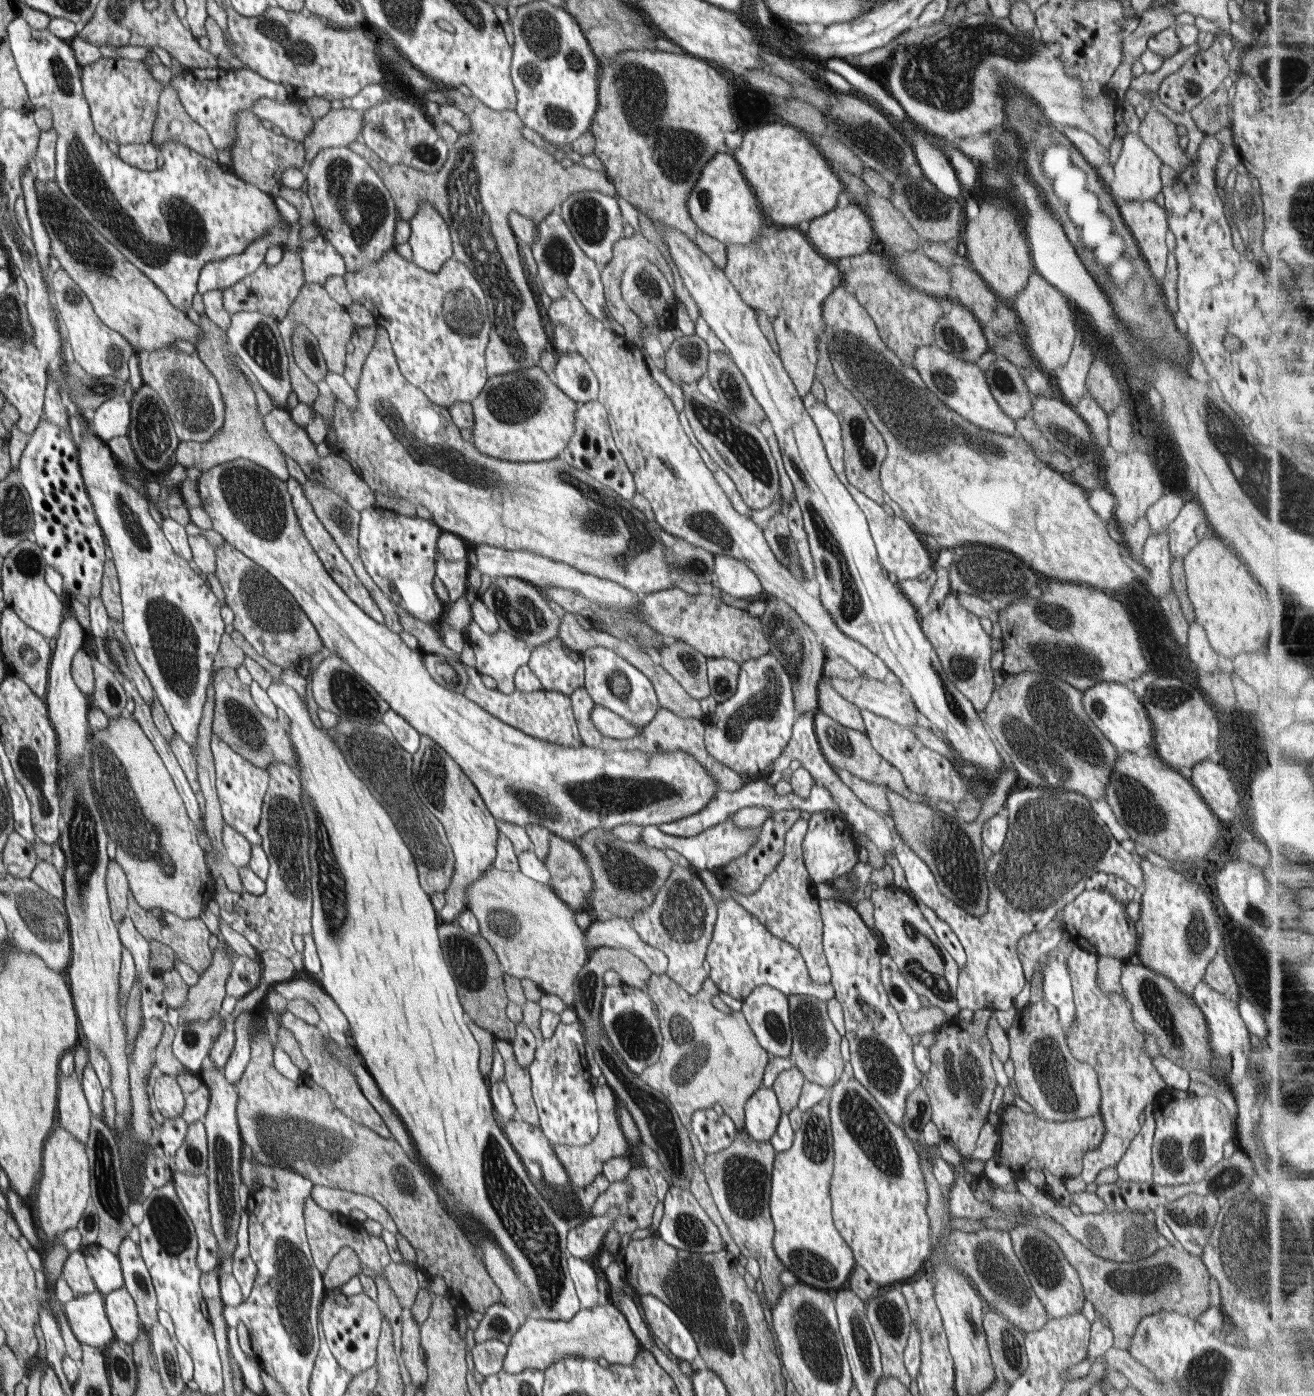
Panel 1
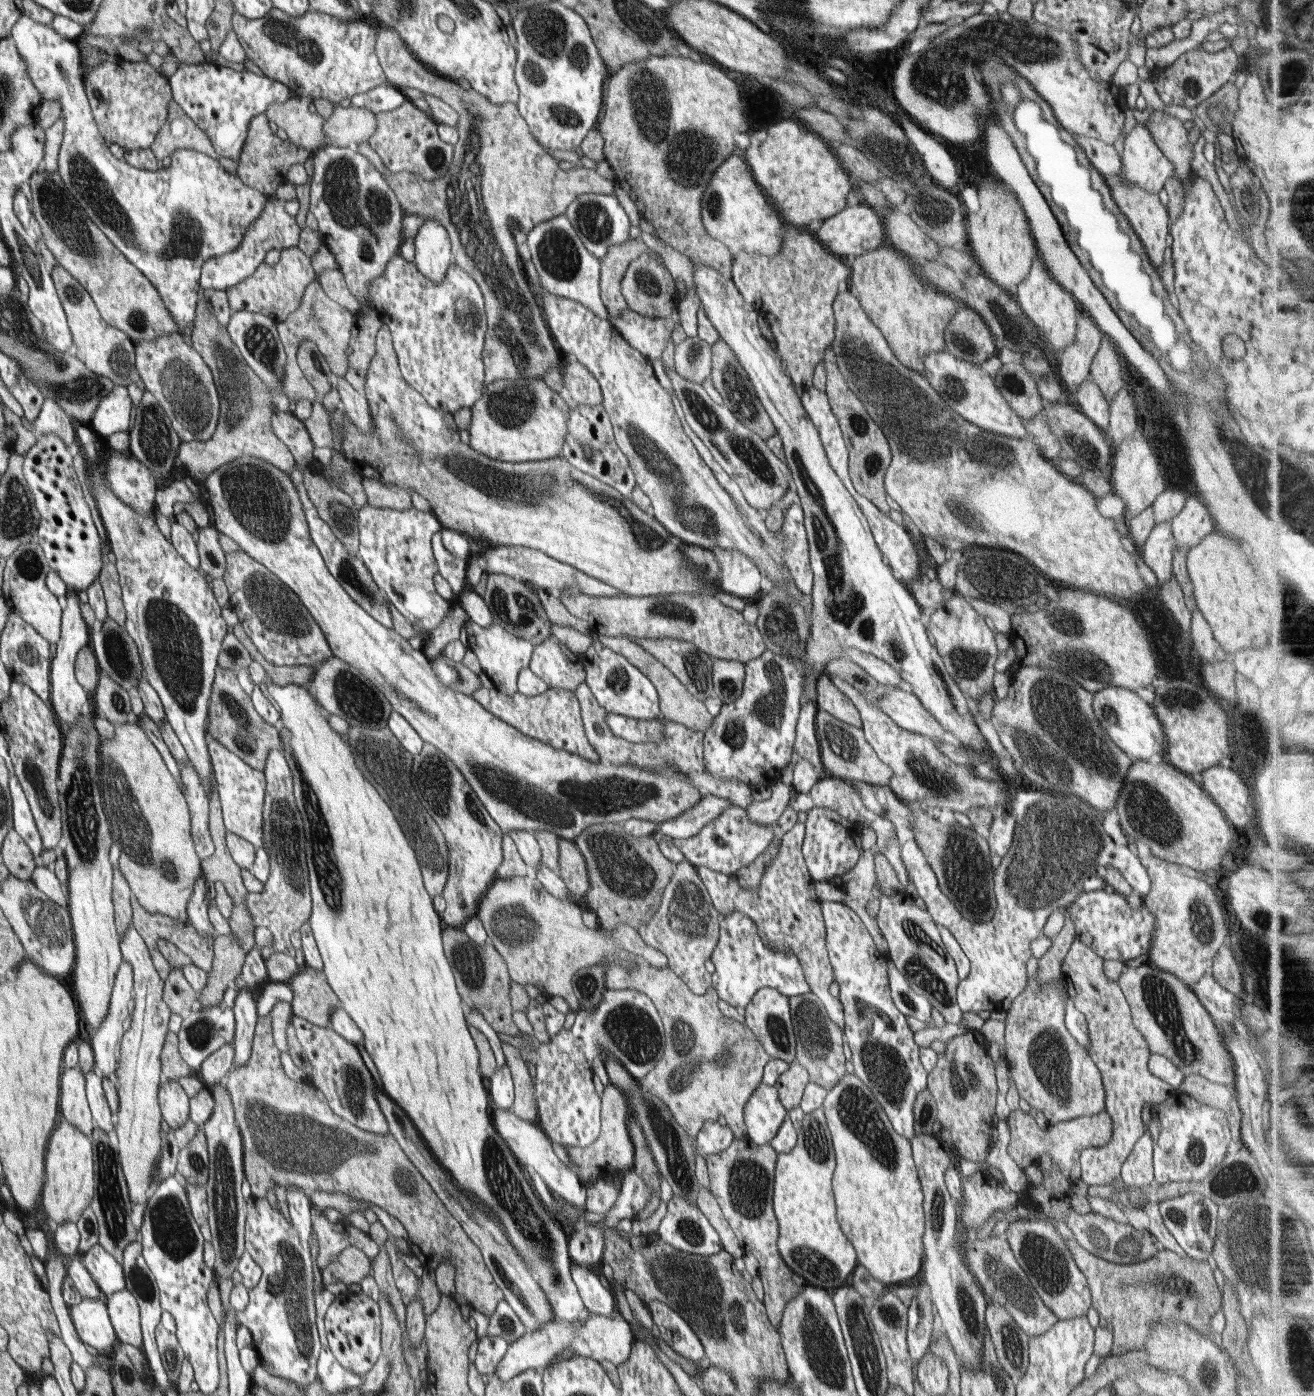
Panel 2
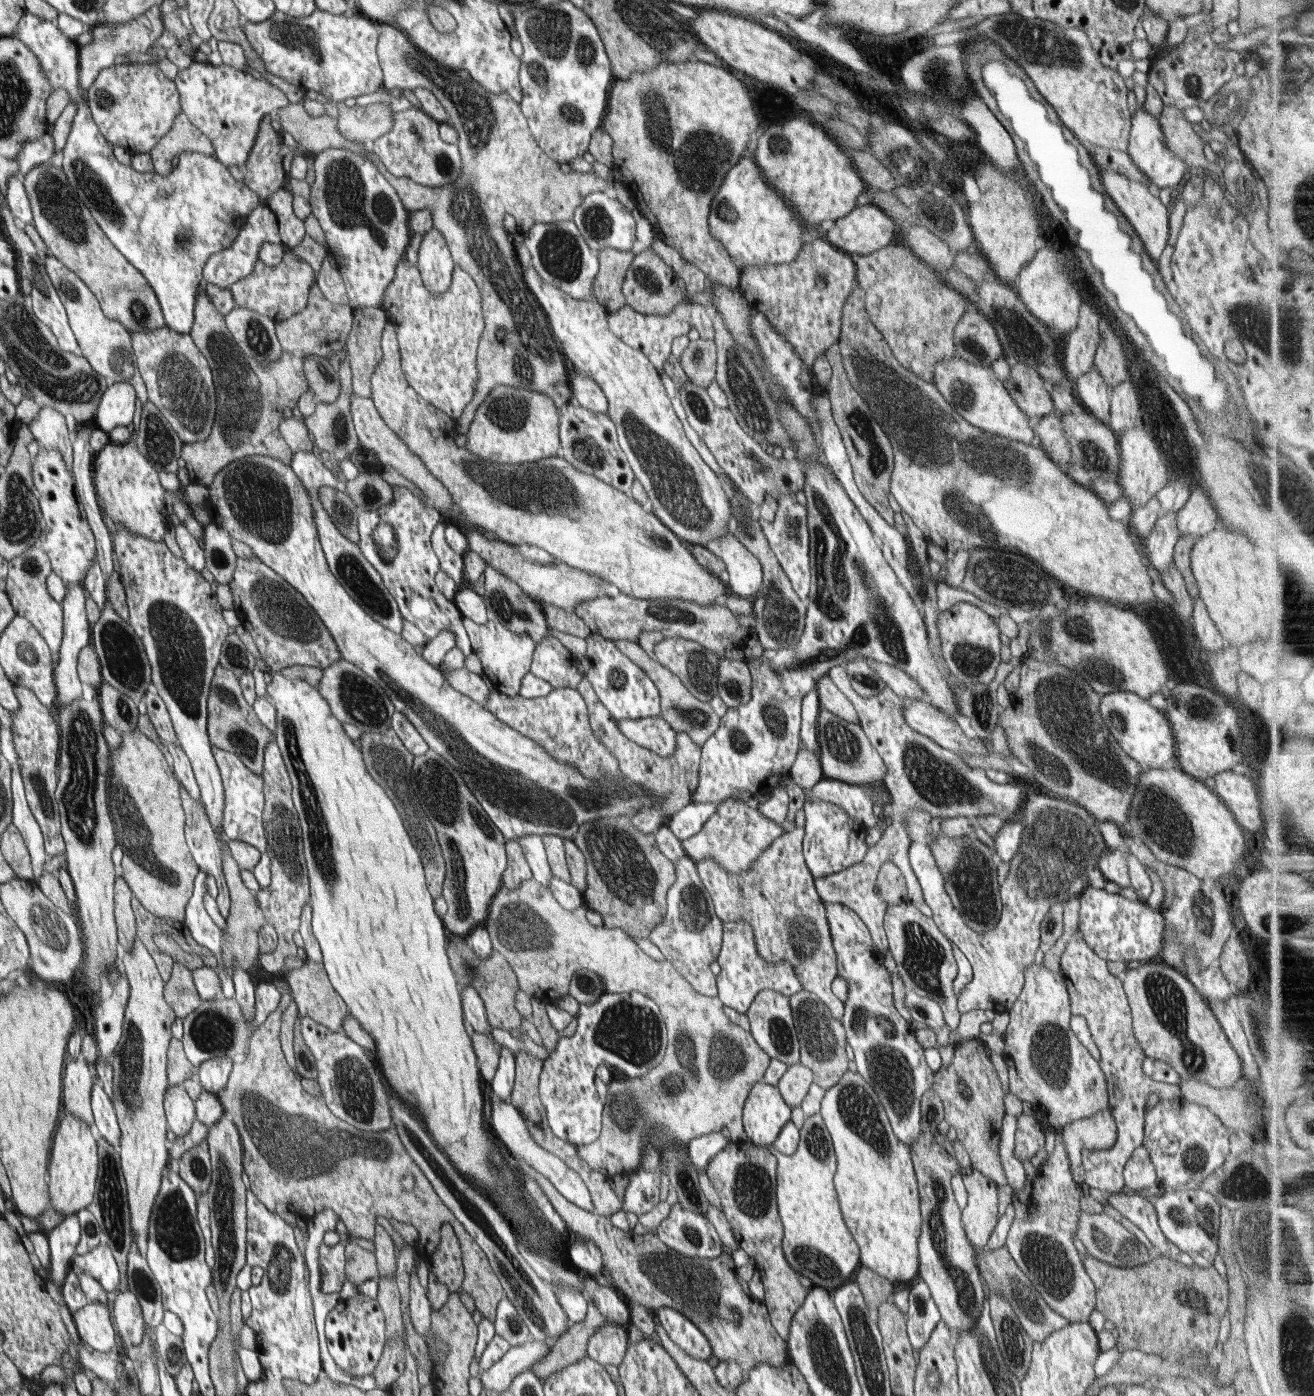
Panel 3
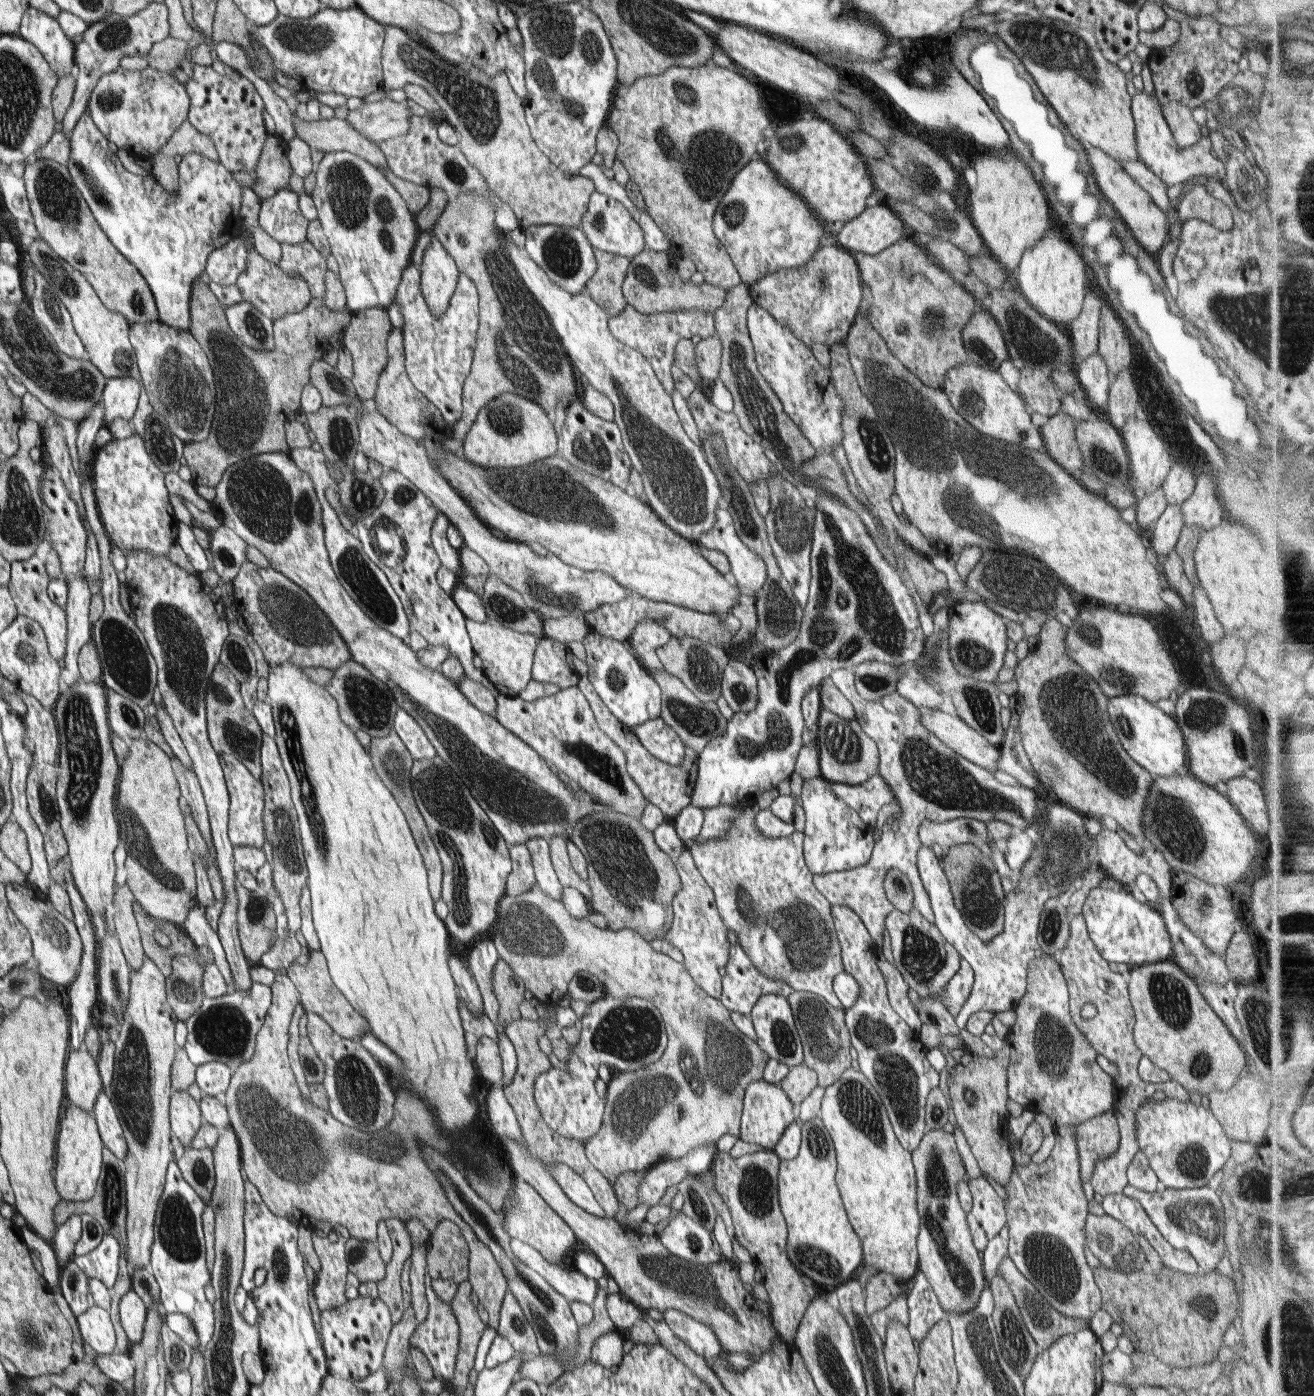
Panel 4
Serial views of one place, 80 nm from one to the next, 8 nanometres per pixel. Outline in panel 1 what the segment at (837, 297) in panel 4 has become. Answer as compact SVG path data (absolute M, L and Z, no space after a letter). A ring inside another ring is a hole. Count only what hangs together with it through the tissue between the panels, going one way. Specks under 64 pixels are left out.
M782 227L775 234L766 232L751 244L728 244L725 275L742 301L768 315L773 324L783 367L801 398L810 393L818 360L818 341L824 340L822 305L828 295L843 285L843 274L836 261L825 259L796 228Z

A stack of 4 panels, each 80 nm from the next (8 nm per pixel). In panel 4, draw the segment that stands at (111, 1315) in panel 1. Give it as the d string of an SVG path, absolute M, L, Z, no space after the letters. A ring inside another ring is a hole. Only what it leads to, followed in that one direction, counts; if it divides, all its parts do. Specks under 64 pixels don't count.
M132 1288L124 1293L119 1302L121 1325L131 1340L137 1343L143 1337L147 1322L147 1306Z

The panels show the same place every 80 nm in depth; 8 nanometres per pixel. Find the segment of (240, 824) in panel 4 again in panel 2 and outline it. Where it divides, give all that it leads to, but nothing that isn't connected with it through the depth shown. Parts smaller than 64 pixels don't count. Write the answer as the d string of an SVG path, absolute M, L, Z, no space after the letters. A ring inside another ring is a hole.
M209 741L208 748L214 768L225 829L227 832L251 842L256 849L263 848L262 840L265 838L262 838L262 804L265 804L264 796L267 796L264 794L264 786L266 786L264 774L262 771L252 768L239 755L217 741Z

